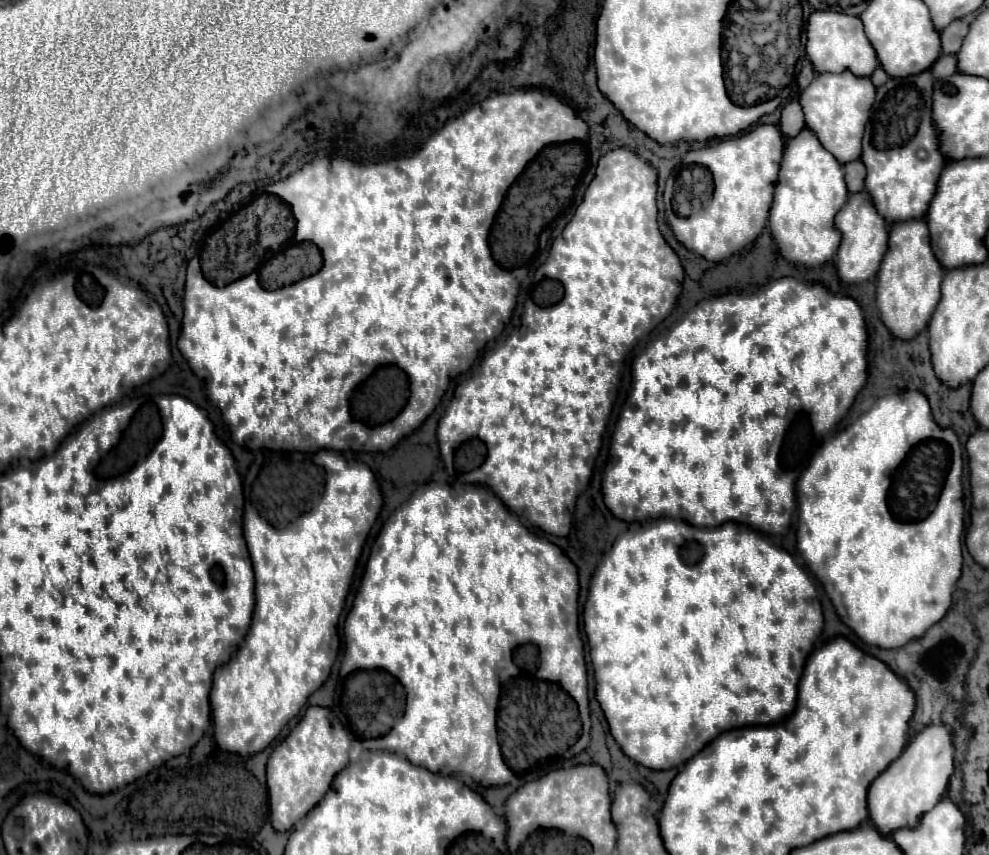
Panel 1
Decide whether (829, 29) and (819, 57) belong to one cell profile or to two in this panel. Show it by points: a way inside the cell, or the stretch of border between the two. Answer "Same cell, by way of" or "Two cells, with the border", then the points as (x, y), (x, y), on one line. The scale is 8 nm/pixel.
Same cell, by way of (816, 40)

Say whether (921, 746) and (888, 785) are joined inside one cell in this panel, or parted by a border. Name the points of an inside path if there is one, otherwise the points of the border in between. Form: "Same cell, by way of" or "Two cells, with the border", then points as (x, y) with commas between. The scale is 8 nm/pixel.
Same cell, by way of (908, 767)

